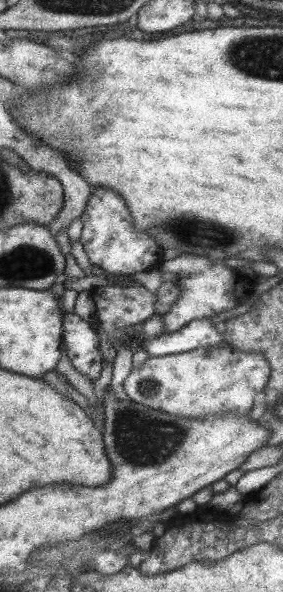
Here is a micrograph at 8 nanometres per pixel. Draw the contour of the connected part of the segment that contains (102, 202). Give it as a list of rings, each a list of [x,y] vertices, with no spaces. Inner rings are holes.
[[[103,187],[94,188],[80,218],[83,220],[80,241],[91,265],[98,265],[112,274],[129,275],[157,269],[164,261],[163,249],[155,243],[155,239],[136,228],[125,199],[119,193]]]

